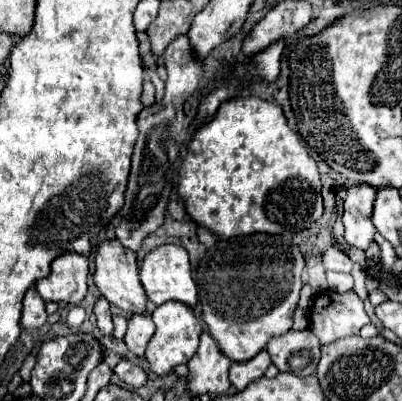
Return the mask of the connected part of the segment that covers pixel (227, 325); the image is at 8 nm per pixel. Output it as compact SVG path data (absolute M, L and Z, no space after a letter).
M251 234L251 236L235 236L229 240L219 240L219 248L209 248L199 264L193 266L193 280L197 284L203 322L207 324L211 336L217 340L223 354L233 362L251 360L259 350L267 346L273 336L285 334L293 324L293 312L299 302L299 292L303 286L303 268L305 256L297 244L293 244L287 236L267 236L267 234Z

